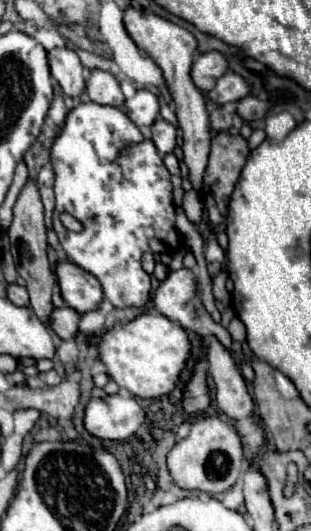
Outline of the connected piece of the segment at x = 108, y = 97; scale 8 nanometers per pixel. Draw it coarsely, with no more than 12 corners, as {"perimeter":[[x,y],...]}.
{"perimeter":[[92,70],[86,94],[102,106],[124,106],[118,80]]}

